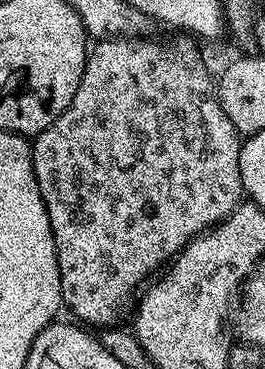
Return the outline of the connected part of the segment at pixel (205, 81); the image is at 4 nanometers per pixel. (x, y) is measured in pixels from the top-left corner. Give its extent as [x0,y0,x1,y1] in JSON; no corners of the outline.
[31,37,245,329]

